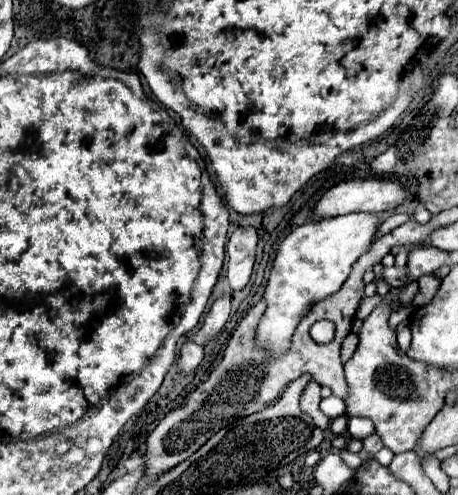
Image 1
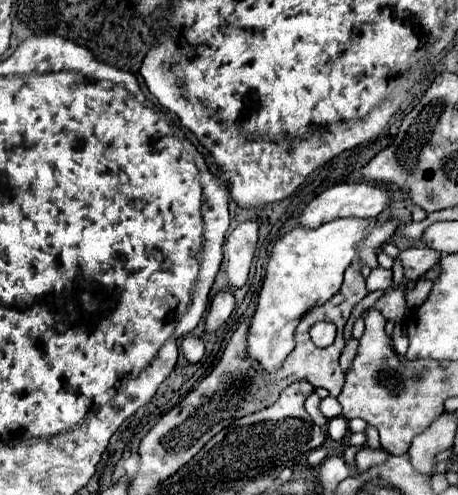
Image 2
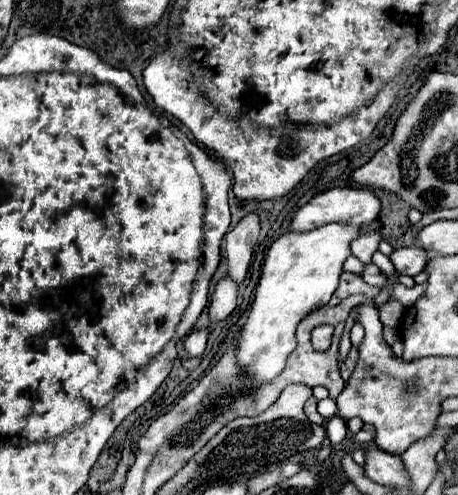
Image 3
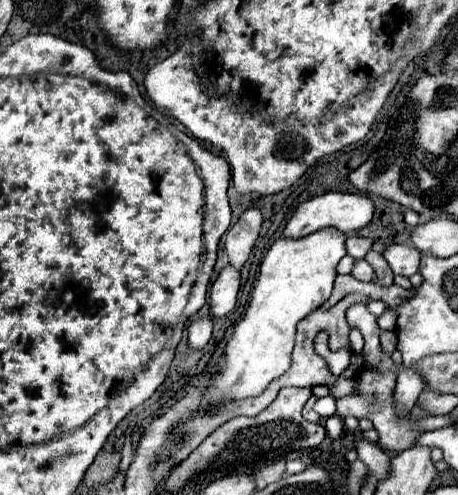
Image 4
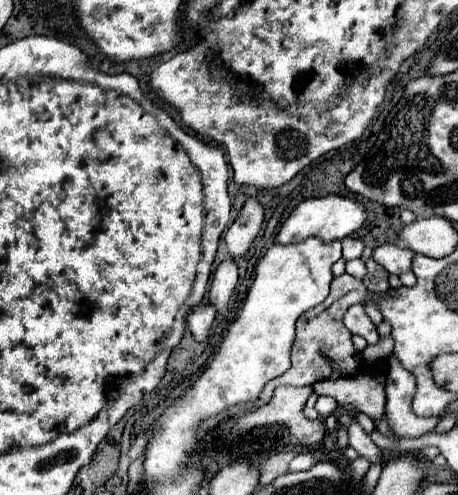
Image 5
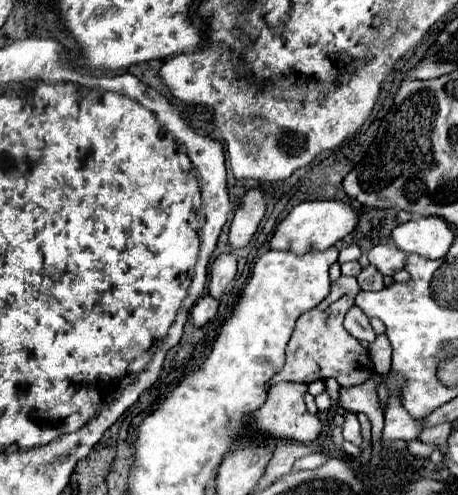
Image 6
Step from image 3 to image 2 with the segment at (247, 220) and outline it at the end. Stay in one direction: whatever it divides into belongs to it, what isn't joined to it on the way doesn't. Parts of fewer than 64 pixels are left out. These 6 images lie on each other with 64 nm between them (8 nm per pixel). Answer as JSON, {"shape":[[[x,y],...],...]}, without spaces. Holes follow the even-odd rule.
{"shape":[[[256,220],[238,224],[226,238],[226,244],[224,244],[224,250],[228,254],[226,272],[228,272],[232,288],[240,288],[246,284],[250,264],[254,258],[254,250],[256,250],[256,242],[258,242],[258,222]]]}

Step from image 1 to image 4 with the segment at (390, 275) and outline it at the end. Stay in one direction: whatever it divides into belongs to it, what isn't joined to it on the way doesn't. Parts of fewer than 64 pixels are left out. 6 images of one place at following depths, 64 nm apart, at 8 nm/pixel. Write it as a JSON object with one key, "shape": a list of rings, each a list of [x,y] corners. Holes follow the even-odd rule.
{"shape":[[[354,260],[354,266],[352,266],[352,272],[350,272],[354,278],[358,280],[366,280],[370,282],[374,278],[374,272],[372,272],[372,266],[366,262],[366,260]]]}

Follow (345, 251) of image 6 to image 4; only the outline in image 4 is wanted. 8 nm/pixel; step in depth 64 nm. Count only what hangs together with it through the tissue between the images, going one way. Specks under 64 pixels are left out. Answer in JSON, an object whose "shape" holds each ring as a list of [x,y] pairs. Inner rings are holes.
{"shape":[[[348,236],[346,238],[346,252],[352,258],[364,258],[366,252],[370,250],[372,240],[370,238],[362,238],[362,236]]]}

